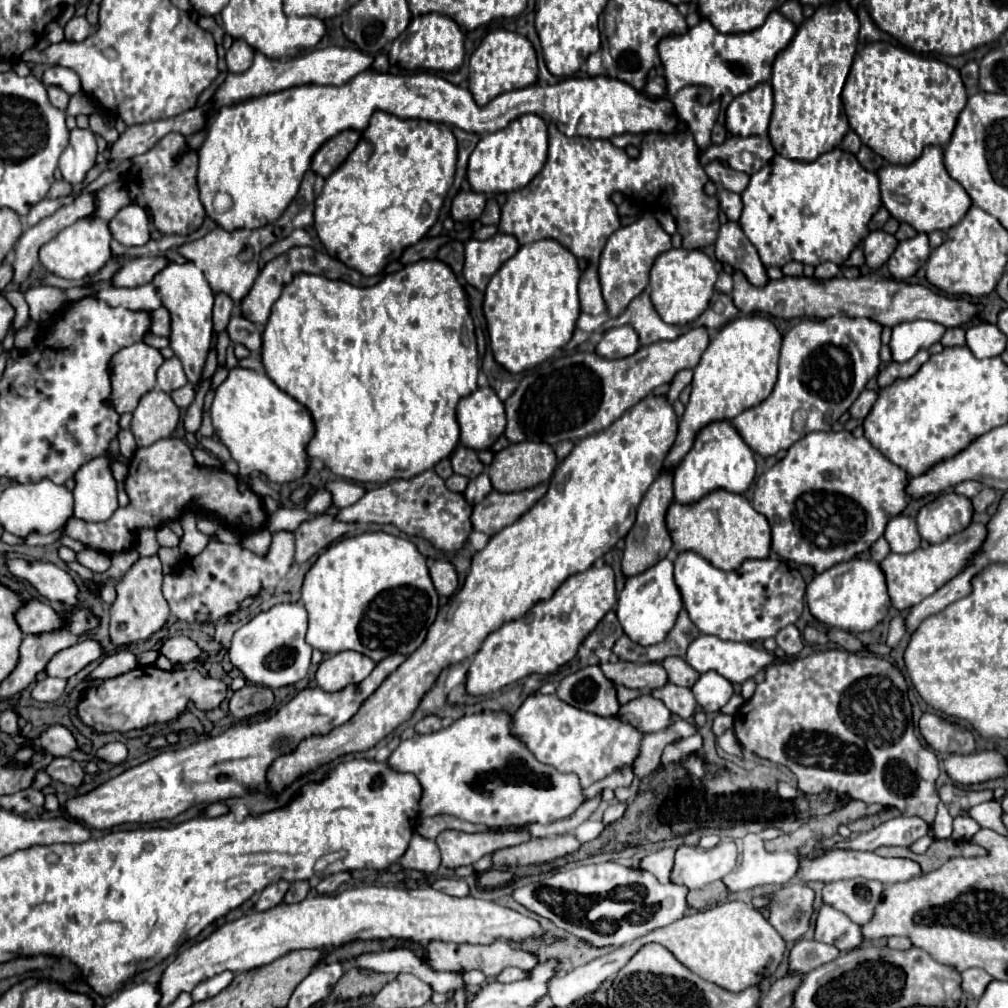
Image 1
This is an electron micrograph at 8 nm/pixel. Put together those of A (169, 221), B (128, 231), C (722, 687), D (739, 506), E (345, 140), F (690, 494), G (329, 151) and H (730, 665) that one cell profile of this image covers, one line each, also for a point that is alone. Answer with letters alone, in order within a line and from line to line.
A
B
C
D
E G
F
H

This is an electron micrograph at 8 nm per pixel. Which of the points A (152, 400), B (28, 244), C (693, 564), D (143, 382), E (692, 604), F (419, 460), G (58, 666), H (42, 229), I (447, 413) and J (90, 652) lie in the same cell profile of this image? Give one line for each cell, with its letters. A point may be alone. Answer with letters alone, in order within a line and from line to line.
A
B H
C E
D
F I
G J

